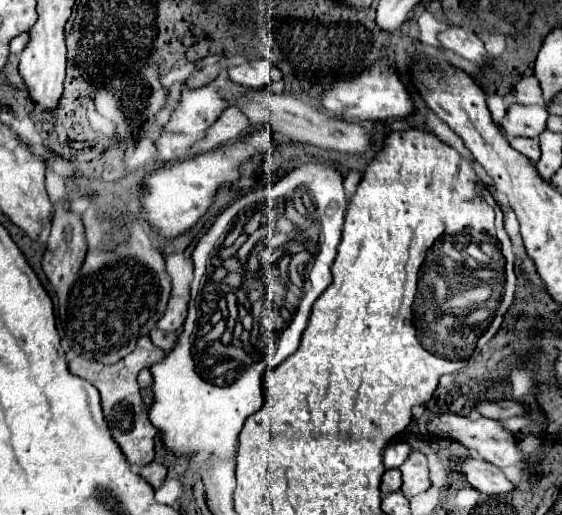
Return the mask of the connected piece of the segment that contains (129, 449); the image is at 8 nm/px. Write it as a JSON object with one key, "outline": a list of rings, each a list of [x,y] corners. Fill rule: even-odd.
{"outline":[[[142,336],[136,342],[134,352],[130,352],[124,360],[120,360],[116,364],[106,366],[106,364],[92,362],[92,360],[86,360],[86,358],[80,358],[80,356],[70,362],[72,374],[92,382],[98,388],[98,392],[102,396],[102,410],[104,410],[106,422],[112,430],[114,440],[118,442],[118,446],[122,448],[122,452],[126,454],[126,460],[130,464],[148,464],[154,458],[154,438],[156,438],[158,430],[148,420],[148,406],[140,398],[140,388],[138,388],[136,376],[142,368],[152,366],[162,356],[164,356],[164,350],[154,346],[150,336]]]}

